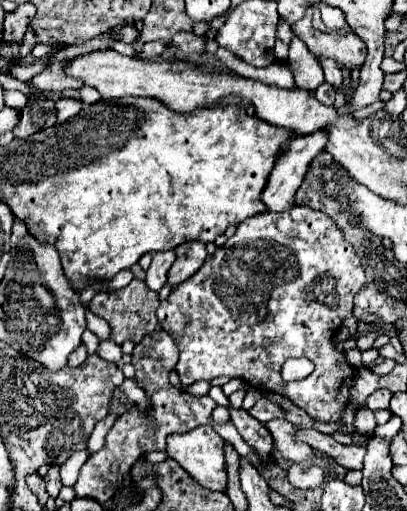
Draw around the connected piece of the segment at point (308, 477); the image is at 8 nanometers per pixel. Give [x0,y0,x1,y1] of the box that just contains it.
[288,462,324,488]

